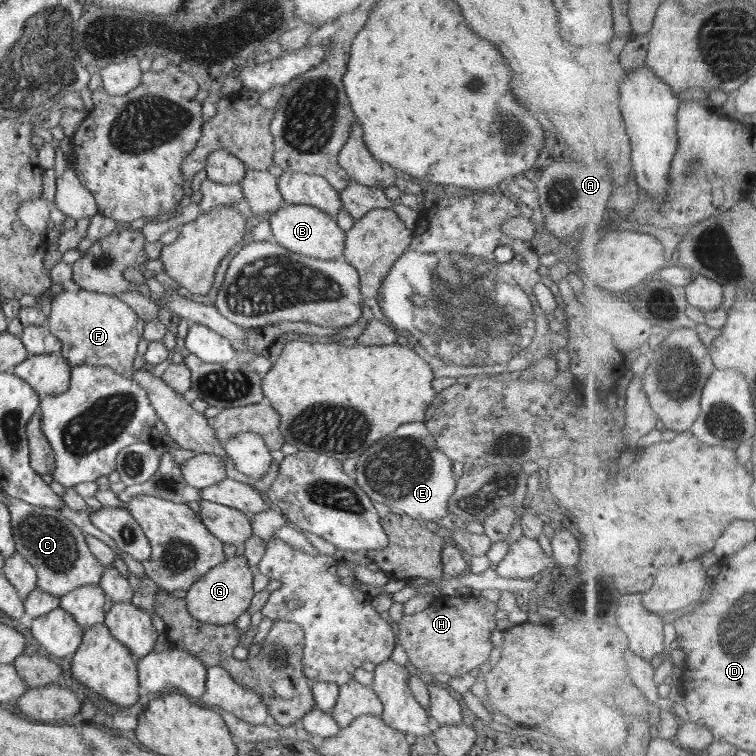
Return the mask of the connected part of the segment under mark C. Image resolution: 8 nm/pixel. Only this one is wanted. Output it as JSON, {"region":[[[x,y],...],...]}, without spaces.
{"region":[[[8,498],[9,510],[12,510],[12,538],[16,551],[33,566],[39,589],[60,598],[79,586],[99,586],[104,565],[88,549],[81,528],[68,518],[64,518],[60,509],[48,509],[48,506],[24,506],[24,502]]]}

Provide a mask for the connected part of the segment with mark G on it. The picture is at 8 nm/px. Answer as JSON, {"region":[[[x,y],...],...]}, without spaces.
{"region":[[[244,555],[213,566],[187,590],[184,598],[187,612],[199,622],[227,626],[236,623],[238,617],[247,612],[255,594],[253,576]]]}

